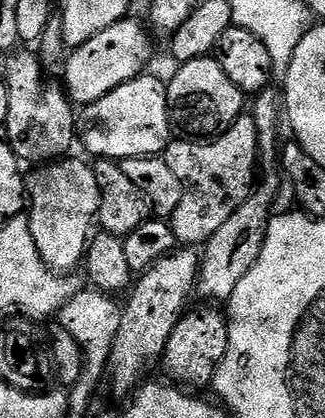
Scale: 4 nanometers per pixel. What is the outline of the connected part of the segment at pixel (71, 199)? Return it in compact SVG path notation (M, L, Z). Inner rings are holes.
M60 159L32 168L26 174L29 224L33 243L49 269L71 271L80 268L84 260L89 238L99 216L101 191L97 187L97 175L90 164L83 161Z

